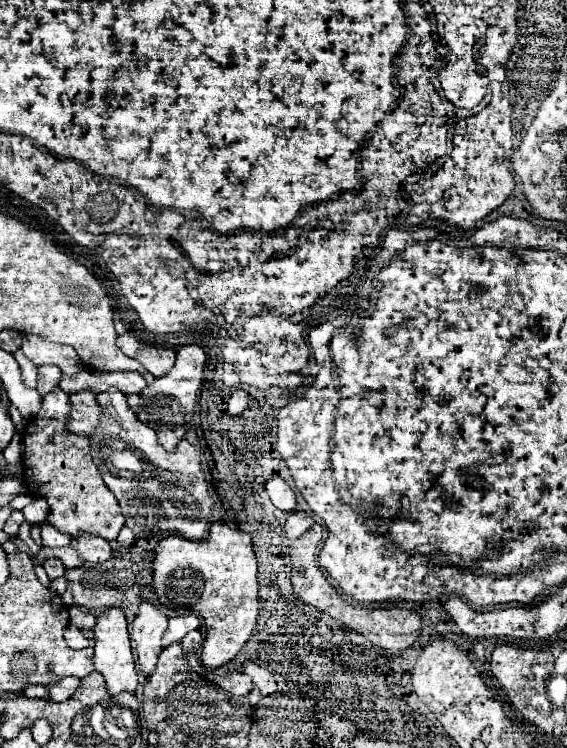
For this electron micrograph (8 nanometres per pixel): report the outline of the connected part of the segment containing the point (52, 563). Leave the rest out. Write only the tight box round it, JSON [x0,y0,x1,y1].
[42,557,64,579]

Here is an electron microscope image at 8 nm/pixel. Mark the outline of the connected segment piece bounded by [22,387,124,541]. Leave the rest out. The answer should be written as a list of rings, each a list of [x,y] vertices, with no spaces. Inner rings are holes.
[[[56,387],[52,389],[44,399],[42,399],[42,409],[28,421],[26,429],[24,429],[24,481],[26,481],[26,489],[32,497],[42,497],[46,499],[50,513],[48,517],[42,521],[42,525],[52,525],[56,527],[60,533],[66,533],[70,537],[78,537],[80,531],[82,533],[90,533],[96,537],[102,537],[106,541],[116,539],[118,531],[124,525],[124,515],[120,513],[120,505],[114,497],[114,493],[102,483],[100,471],[96,469],[96,465],[92,463],[90,457],[90,447],[76,447],[74,441],[88,441],[86,435],[74,435],[68,433],[64,429],[66,417],[68,417],[70,405],[68,405],[68,395]]]

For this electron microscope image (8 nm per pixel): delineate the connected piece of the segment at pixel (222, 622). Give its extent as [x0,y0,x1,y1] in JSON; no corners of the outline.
[152,521,256,667]

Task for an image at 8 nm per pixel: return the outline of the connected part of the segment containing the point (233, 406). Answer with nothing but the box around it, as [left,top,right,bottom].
[228,388,247,415]

